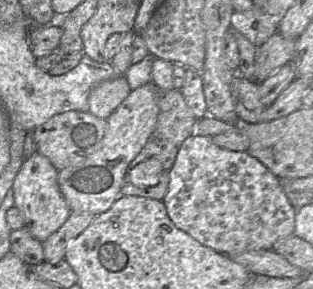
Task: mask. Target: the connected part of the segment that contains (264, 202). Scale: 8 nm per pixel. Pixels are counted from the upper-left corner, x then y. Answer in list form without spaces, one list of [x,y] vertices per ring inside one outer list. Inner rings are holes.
[[[193,133],[182,143],[177,153],[175,162],[168,173],[168,190],[163,199],[168,216],[177,228],[185,231],[201,244],[219,253],[225,254],[227,256],[235,256],[250,251],[271,250],[273,245],[280,238],[294,234],[296,209],[291,205],[286,197],[286,194],[280,183],[280,179],[274,175],[262,162],[251,156],[247,151],[227,150],[217,146],[213,142],[211,136]]]

